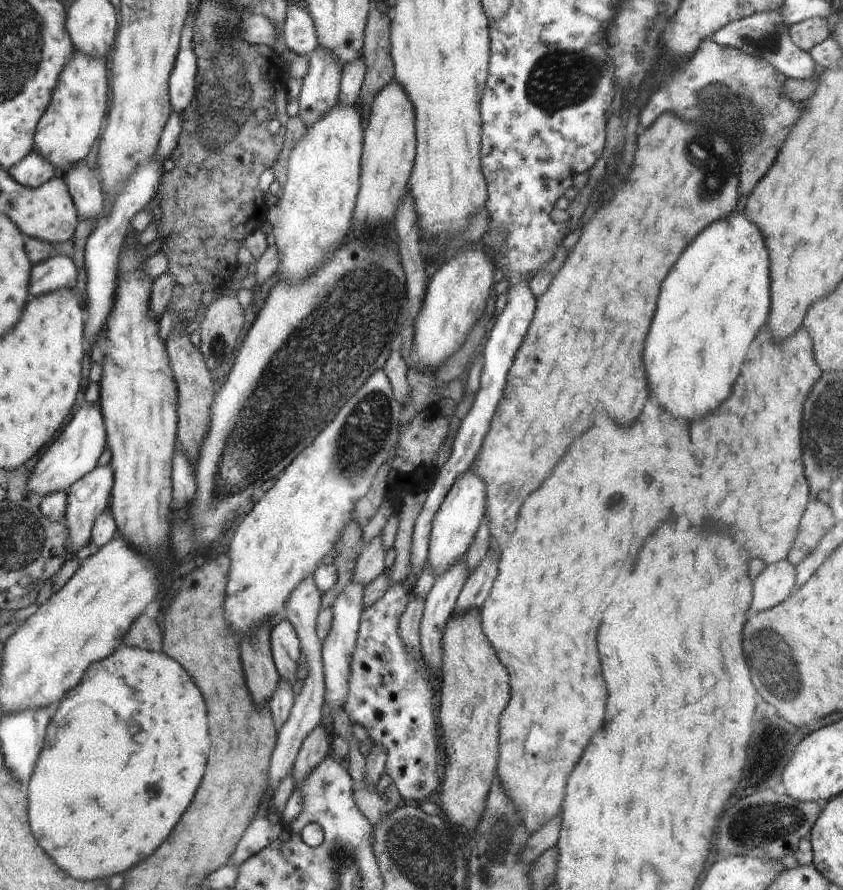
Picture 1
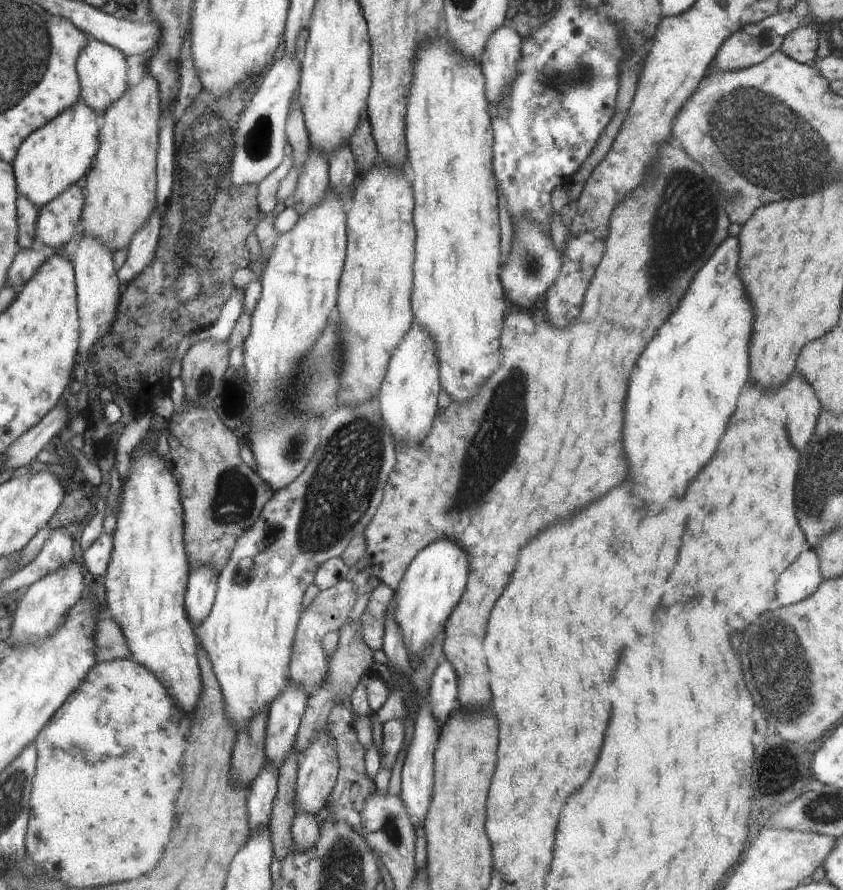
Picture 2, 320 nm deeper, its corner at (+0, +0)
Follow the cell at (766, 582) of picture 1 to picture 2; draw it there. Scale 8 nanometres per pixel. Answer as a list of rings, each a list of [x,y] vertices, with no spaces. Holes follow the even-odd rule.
[[[812,548],[804,549],[776,581],[776,602],[782,606],[811,597],[824,580],[819,556]]]

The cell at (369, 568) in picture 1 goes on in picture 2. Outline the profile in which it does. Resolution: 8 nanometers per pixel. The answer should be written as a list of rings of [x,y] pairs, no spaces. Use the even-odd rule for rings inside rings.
[[[342,579],[334,586],[322,589],[307,609],[301,612],[293,640],[289,678],[303,689],[308,697],[313,695],[326,682],[329,671],[328,654],[324,652],[322,639],[331,632],[339,632],[347,624],[350,610],[357,600],[355,584]]]

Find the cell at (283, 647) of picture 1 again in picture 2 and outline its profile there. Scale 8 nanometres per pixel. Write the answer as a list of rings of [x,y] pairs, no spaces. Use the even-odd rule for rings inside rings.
[[[290,680],[284,692],[271,702],[267,718],[265,752],[267,762],[278,770],[295,746],[307,698],[308,695],[303,689]]]

